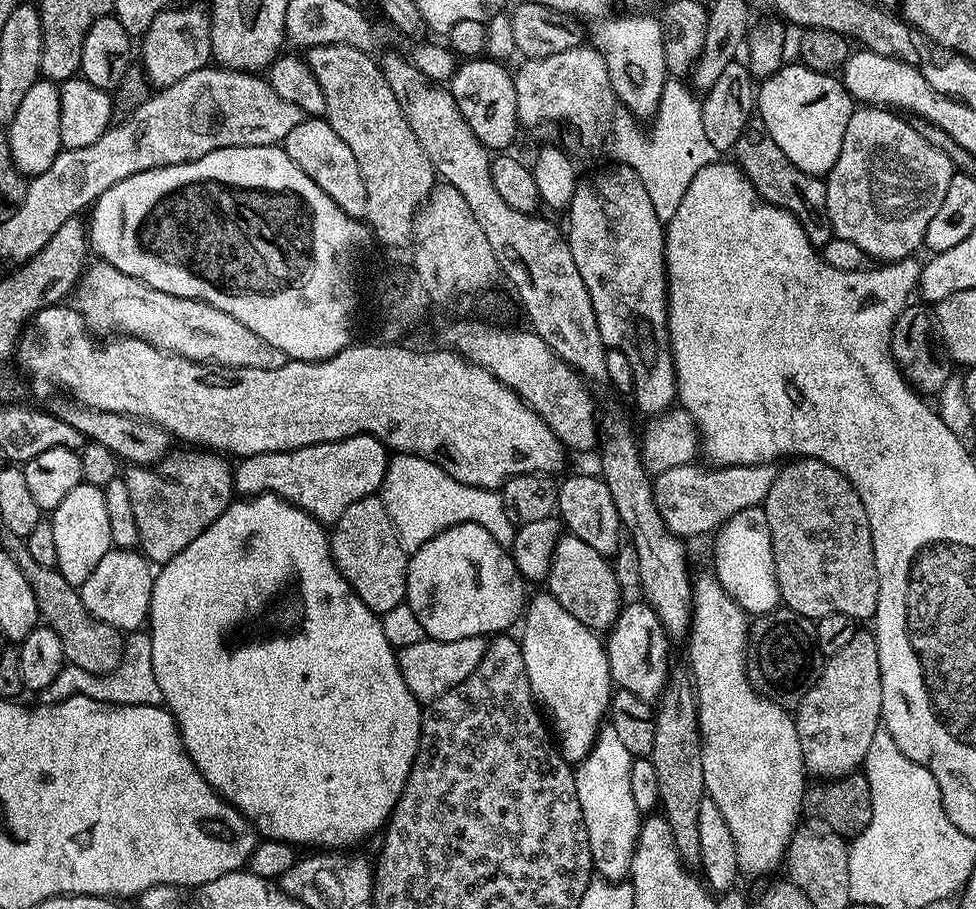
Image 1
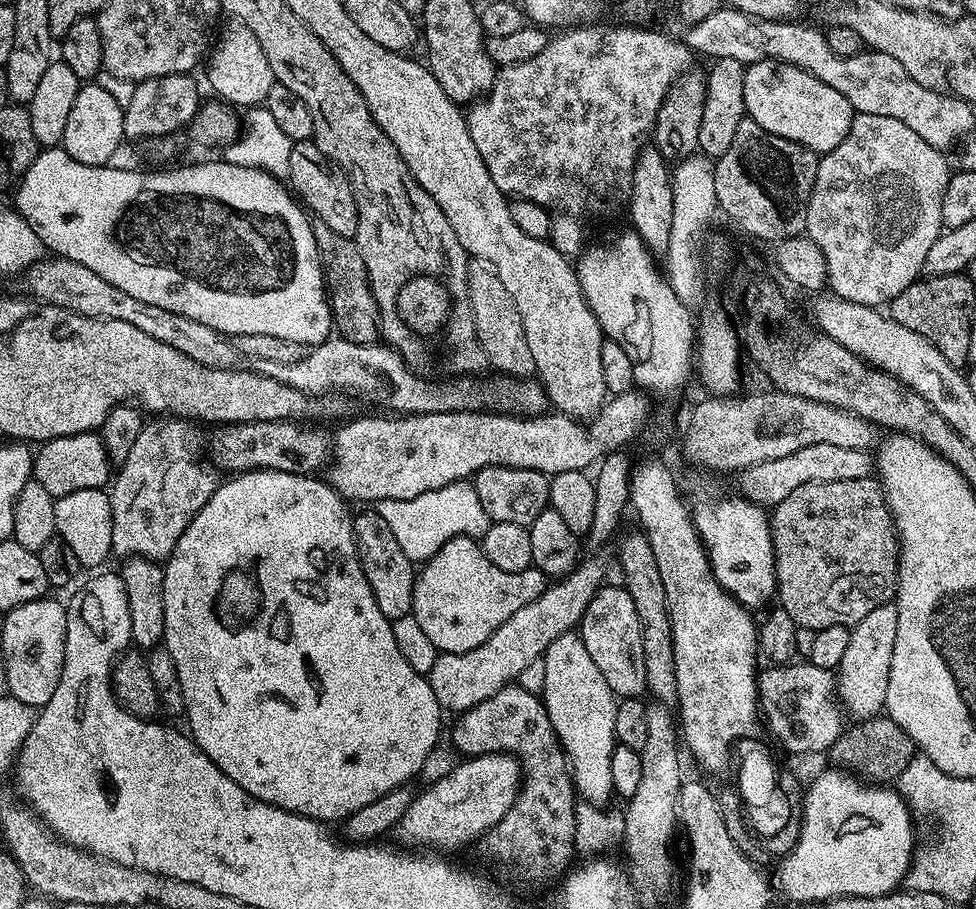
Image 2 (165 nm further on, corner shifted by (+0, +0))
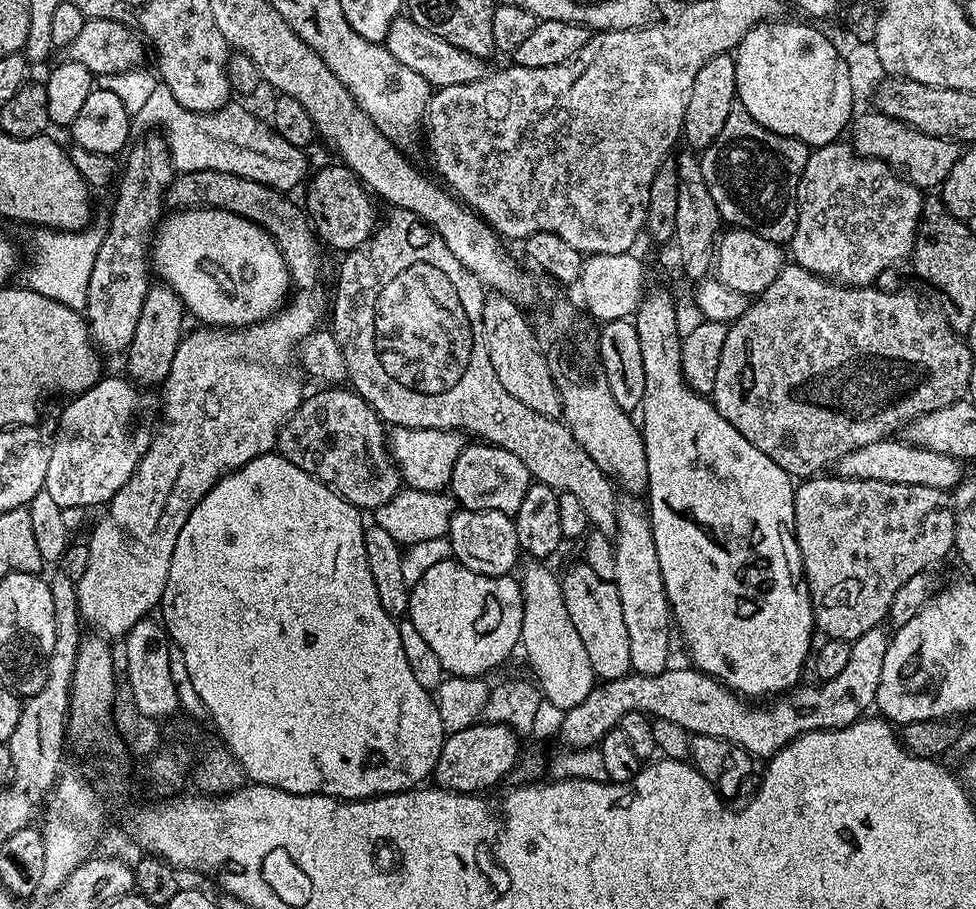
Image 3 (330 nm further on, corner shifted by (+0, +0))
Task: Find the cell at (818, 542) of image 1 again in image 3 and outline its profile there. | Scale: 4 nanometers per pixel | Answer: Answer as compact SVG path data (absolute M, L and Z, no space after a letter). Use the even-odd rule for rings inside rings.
M817 474L811 478L804 478L795 485L796 497L794 498L794 530L796 531L796 541L798 542L798 550L802 554L802 566L804 567L804 581L808 584L808 593L812 599L812 618L817 629L820 628L825 633L823 634L830 640L847 640L849 642L857 640L862 634L866 634L866 630L874 630L881 627L888 620L888 611L890 610L890 602L894 602L894 594L898 594L898 586L902 586L910 578L914 578L914 574L919 572L929 571L940 559L943 558L947 552L953 551L956 543L956 514L954 511L954 505L952 497L945 489L935 488L934 486L906 486L902 482L878 482L877 480L848 480L845 476L837 476L835 474L829 474L829 476L823 476L824 474Z

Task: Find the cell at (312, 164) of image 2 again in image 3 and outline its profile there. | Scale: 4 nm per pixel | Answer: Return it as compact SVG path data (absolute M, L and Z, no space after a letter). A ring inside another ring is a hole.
M335 162L329 168L320 168L311 173L307 181L308 204L306 211L316 235L325 245L337 248L340 254L353 252L372 237L378 227L376 208L372 205L373 197L360 180L343 163Z

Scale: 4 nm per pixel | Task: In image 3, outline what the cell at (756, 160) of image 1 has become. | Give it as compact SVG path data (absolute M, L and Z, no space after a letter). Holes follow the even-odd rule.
M737 103L726 117L722 126L722 134L709 148L703 149L699 157L702 166L702 178L706 178L706 190L710 190L710 198L714 198L714 206L718 206L720 219L725 225L744 228L747 232L758 234L770 242L784 246L789 243L798 222L796 191L802 178L802 170L806 170L809 154L808 145L782 134L774 134L766 130L745 108Z

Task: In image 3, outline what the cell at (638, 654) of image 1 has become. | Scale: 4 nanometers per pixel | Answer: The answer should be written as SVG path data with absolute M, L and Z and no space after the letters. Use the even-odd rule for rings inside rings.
M578 562L568 573L563 573L560 585L570 622L574 622L574 630L582 637L582 646L586 646L586 655L597 678L605 681L629 675L632 672L630 638L615 583L603 581L585 562Z

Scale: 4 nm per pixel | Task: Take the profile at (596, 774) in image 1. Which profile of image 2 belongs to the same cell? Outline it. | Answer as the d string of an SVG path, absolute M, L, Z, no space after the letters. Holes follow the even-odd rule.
M579 631L564 632L554 638L543 654L543 664L544 708L569 759L572 783L585 801L607 805L614 796L610 758L618 743L614 730L618 697L606 686L606 678L602 678L598 665L590 659Z

